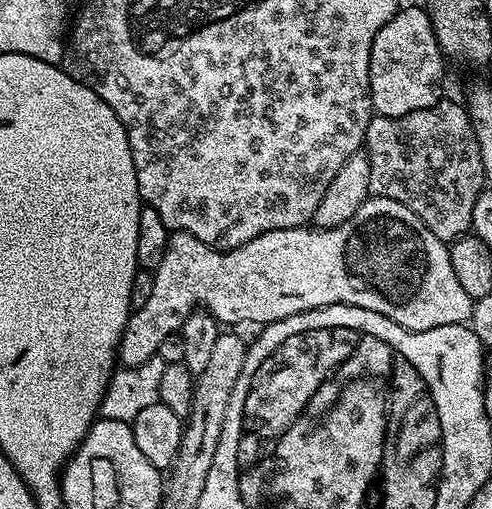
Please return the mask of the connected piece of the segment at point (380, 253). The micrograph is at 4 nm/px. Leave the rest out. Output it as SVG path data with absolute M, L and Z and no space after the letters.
M369 197L349 221L336 227L304 225L277 229L230 249L216 249L184 231L168 234L165 257L161 257L161 265L157 265L153 273L153 293L149 293L149 301L134 308L127 319L117 359L126 368L141 365L158 355L161 341L165 341L167 335L182 332L183 323L200 308L206 309L220 325L239 323L242 319L266 325L334 303L376 311L410 331L466 324L473 306L469 293L457 282L457 273L453 273L448 244L438 239L413 209L392 199Z

